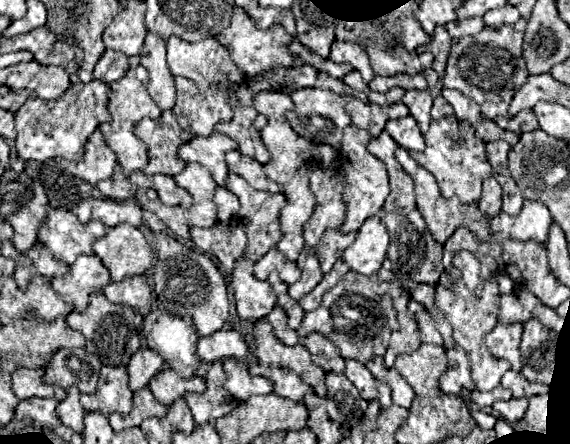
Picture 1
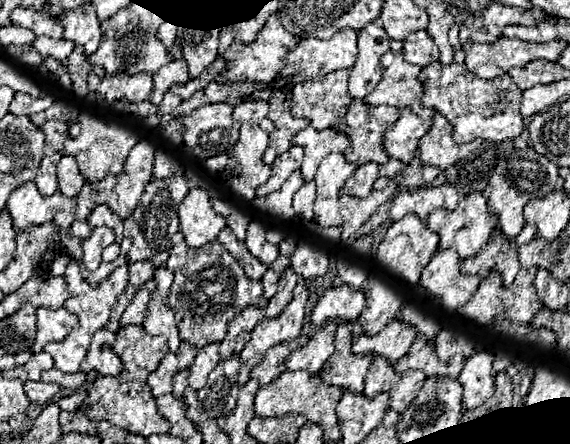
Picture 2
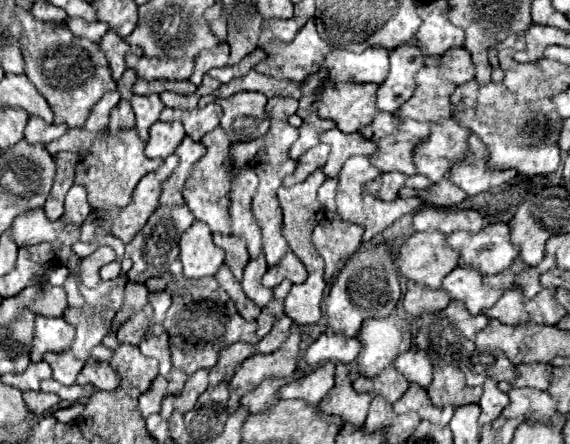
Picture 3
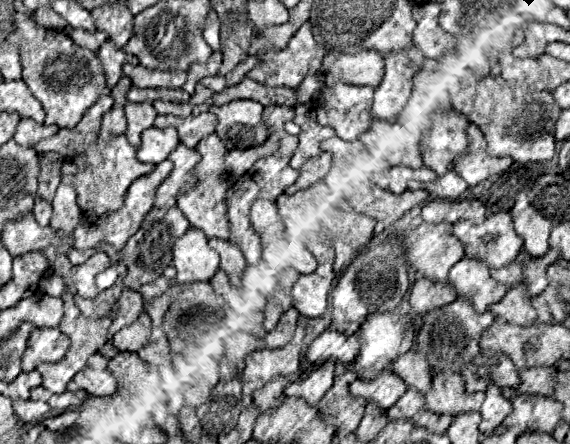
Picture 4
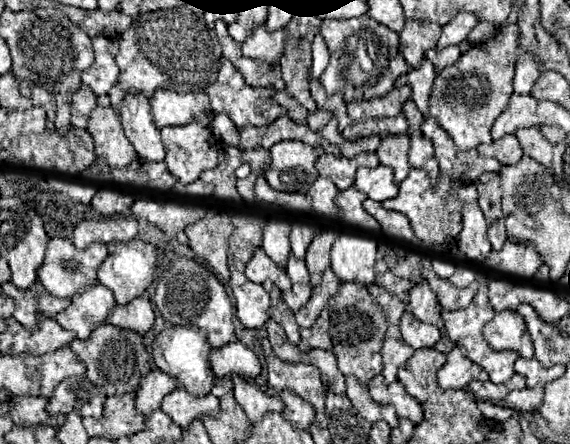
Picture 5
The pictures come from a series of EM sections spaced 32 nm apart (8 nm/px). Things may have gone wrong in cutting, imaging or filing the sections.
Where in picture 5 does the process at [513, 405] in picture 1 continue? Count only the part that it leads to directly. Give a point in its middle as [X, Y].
[523, 401]

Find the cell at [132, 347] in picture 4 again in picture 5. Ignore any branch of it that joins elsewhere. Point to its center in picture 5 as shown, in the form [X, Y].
[417, 336]

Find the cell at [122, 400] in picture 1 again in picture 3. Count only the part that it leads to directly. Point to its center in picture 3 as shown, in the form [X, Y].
[448, 389]

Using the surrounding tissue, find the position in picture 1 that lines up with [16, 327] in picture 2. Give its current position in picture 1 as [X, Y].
[539, 343]

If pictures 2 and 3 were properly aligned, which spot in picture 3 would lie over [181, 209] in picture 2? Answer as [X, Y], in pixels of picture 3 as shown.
[183, 239]

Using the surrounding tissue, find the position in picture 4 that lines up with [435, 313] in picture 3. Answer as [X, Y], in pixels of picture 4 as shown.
[442, 307]

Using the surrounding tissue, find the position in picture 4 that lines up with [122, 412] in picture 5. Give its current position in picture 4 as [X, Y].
[445, 391]

